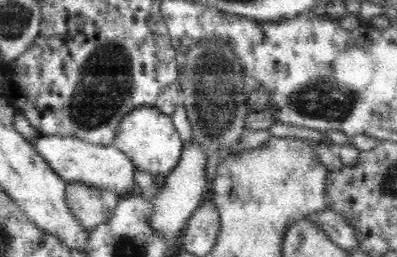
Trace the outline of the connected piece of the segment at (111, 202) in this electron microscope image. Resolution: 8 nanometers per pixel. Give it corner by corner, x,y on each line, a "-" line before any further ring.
67,183
66,204
84,230
104,224
112,216
122,196
107,188

